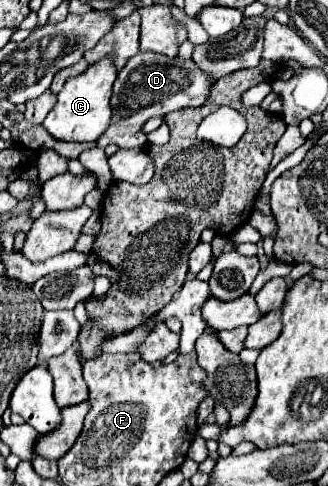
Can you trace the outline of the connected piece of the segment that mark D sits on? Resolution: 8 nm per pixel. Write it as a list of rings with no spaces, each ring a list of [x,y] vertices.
[[[138,52],[118,72],[118,78],[114,82],[114,94],[112,94],[112,100],[110,100],[112,118],[110,118],[110,124],[104,130],[104,134],[98,138],[98,146],[100,148],[106,148],[108,144],[116,144],[120,148],[140,148],[140,146],[144,146],[146,144],[146,134],[142,132],[142,126],[144,126],[146,120],[150,120],[152,116],[166,116],[168,112],[174,112],[174,110],[202,106],[202,102],[208,100],[212,84],[214,84],[214,80],[210,80],[204,74],[204,70],[200,70],[192,60],[184,60],[180,56],[178,58],[168,58],[168,56],[162,56],[162,54],[154,54],[154,52]]]

